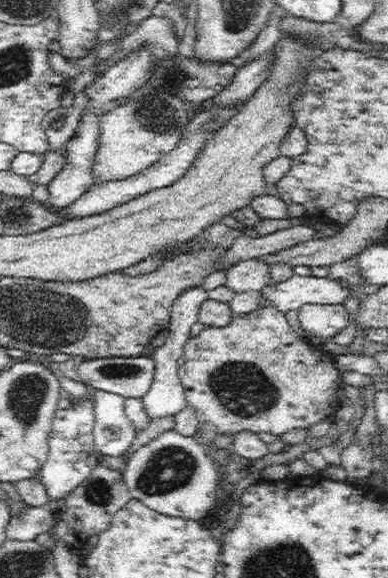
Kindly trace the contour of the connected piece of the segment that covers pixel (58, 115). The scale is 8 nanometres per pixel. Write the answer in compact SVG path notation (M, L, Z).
M83 90L75 94L74 103L70 108L64 109L60 106L45 115L45 119L41 121L41 128L49 141L49 149L45 152L62 149L73 137L81 119L81 113L87 108L87 103L89 103L89 97Z

